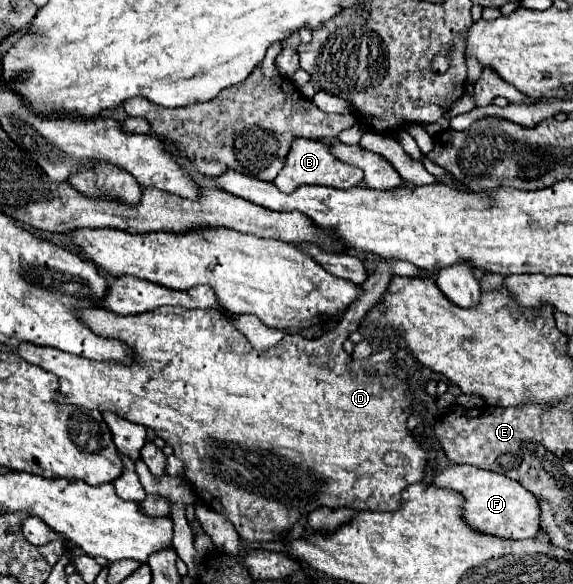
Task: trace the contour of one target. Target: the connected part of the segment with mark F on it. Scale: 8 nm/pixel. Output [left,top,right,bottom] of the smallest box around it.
[434,464,540,540]

